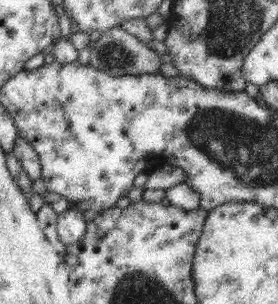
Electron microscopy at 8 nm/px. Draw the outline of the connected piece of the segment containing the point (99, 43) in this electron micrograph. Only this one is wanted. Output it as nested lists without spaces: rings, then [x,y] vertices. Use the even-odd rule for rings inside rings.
[[[119,26],[105,30],[90,46],[89,64],[114,76],[157,74],[163,65],[157,51]]]

